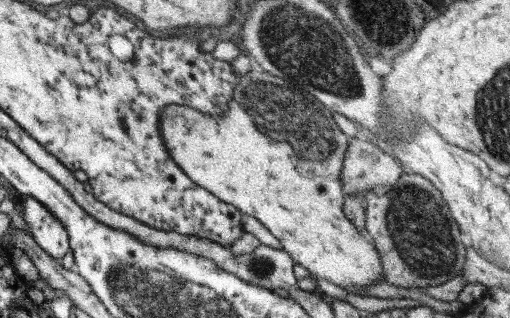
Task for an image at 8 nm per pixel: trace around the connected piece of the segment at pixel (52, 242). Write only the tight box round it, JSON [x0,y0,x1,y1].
[19,196,70,260]

